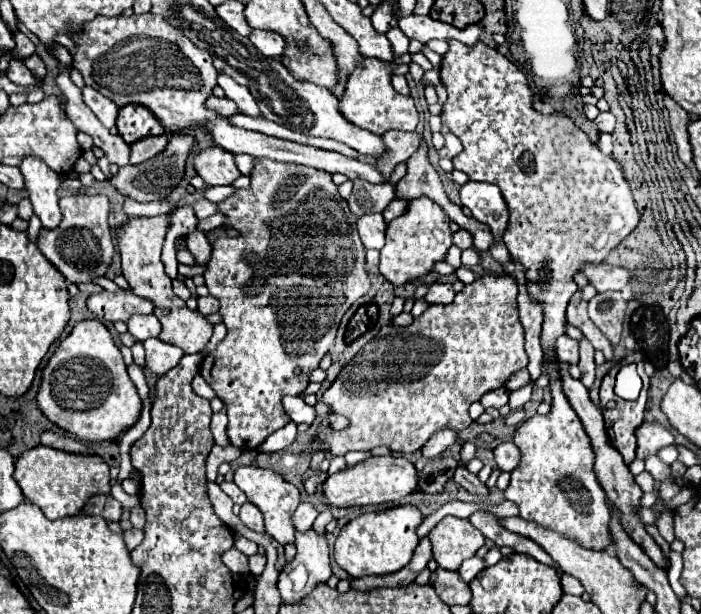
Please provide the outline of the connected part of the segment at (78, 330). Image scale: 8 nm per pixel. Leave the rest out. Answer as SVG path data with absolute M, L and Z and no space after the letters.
M100 321L78 323L58 345L44 369L38 401L54 425L82 441L116 441L138 423L142 411L142 401L126 373L122 355Z

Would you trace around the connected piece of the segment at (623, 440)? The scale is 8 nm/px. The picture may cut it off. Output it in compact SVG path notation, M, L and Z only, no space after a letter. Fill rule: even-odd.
M640 351L624 357L618 365L614 365L614 369L604 377L602 381L602 387L600 387L600 399L602 399L602 415L604 415L604 423L606 423L606 435L612 443L614 449L618 449L618 453L624 457L624 463L630 465L634 459L636 459L636 429L642 425L644 421L644 411L646 411L646 393L648 393L648 375L644 373L644 357ZM628 363L640 363L640 377L644 381L644 387L642 387L642 393L636 401L626 401L626 399L620 399L616 393L614 393L614 377L618 373L618 369L622 365L628 365Z

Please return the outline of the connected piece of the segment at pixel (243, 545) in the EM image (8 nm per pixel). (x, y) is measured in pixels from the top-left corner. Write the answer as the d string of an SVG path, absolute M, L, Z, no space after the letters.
M240 535L234 536L234 547L245 555L247 555L248 557L258 552L258 545L256 543Z

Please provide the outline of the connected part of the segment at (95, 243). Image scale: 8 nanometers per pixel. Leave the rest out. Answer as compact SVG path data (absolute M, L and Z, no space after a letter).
M88 193L68 195L60 199L60 209L64 215L62 225L52 231L40 229L40 237L36 241L38 249L66 277L68 283L90 283L94 277L104 277L114 257L114 245L108 227L108 197Z

